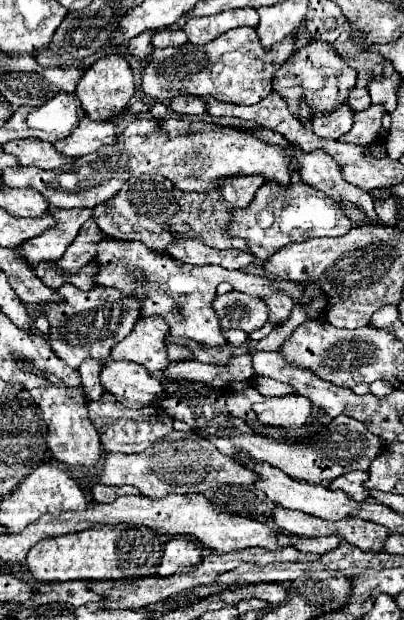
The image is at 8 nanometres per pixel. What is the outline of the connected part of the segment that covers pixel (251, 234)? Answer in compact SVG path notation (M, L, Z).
M298 172L292 174L292 184L288 188L280 188L280 184L272 184L272 180L268 180L256 192L248 208L232 212L232 224L228 224L228 232L246 240L248 250L260 260L268 260L290 242L304 242L322 236L344 236L350 228L352 222L344 216L342 208L324 192L318 192L304 184Z

